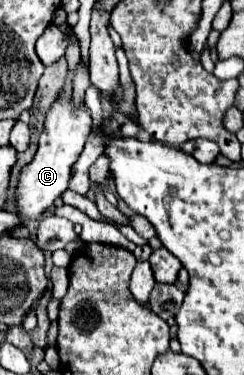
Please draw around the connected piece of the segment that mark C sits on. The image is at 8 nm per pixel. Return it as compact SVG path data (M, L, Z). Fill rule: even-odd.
M60 90L46 114L46 122L44 122L44 130L40 134L36 156L28 166L22 168L22 174L20 174L18 212L16 214L22 220L38 220L40 214L46 208L50 208L54 204L54 200L60 198L60 194L68 188L72 164L78 160L78 156L84 148L84 142L90 136L90 126L92 126L92 118L90 118L86 104L84 102L76 104L72 94L66 94L64 90Z

